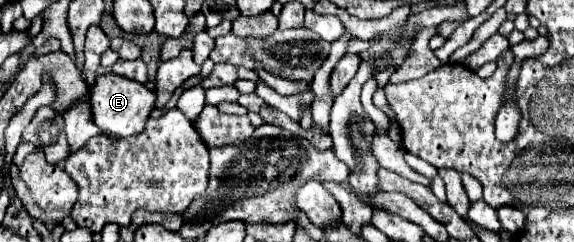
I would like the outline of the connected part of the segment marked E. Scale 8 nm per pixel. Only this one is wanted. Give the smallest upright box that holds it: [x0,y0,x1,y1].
[91,74,155,138]

